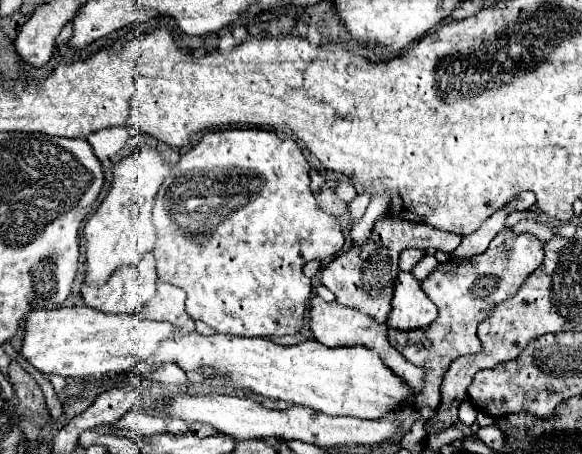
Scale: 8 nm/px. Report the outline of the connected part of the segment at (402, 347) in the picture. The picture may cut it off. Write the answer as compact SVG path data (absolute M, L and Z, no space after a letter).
M521 233L507 241L499 235L483 255L475 259L439 263L437 269L421 281L421 289L439 309L437 319L423 329L405 333L389 329L389 341L405 355L407 361L425 369L425 387L421 389L421 395L417 395L417 409L425 421L439 405L439 387L451 361L467 353L479 353L481 341L477 337L477 325L489 315L493 305L517 293L529 273L539 267L539 261L543 261L543 241L535 235Z

